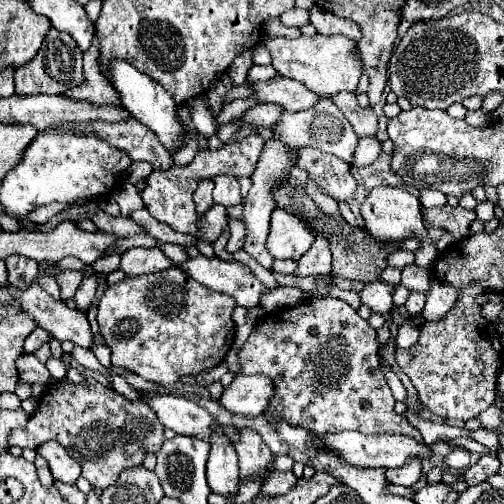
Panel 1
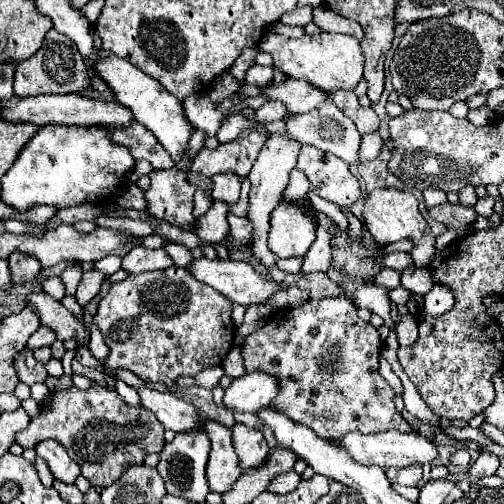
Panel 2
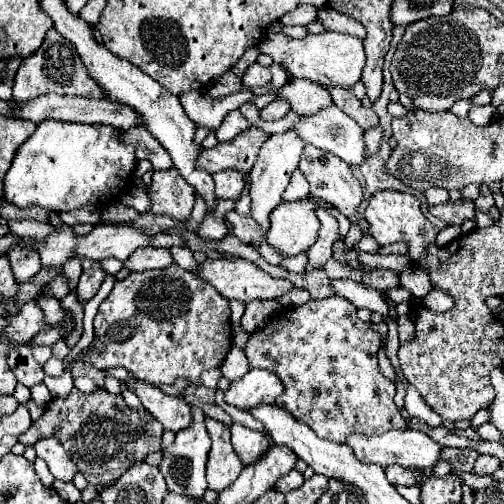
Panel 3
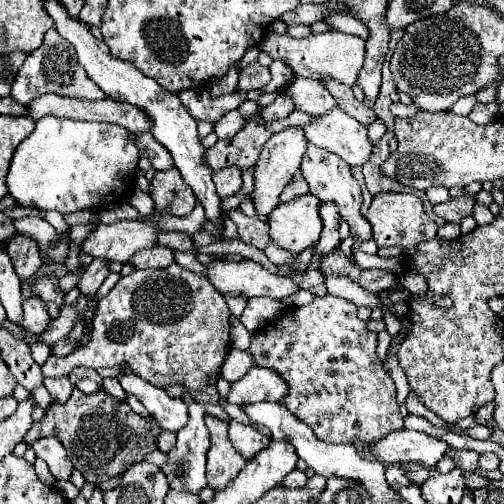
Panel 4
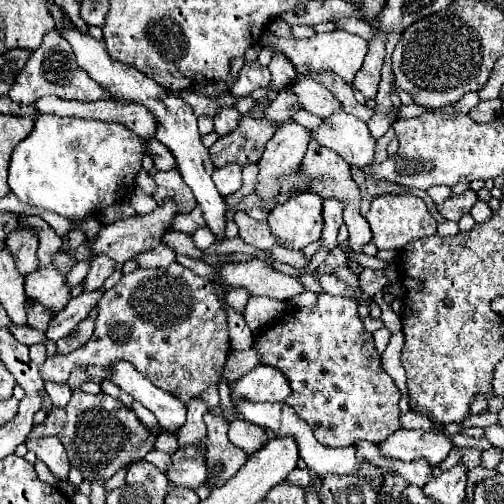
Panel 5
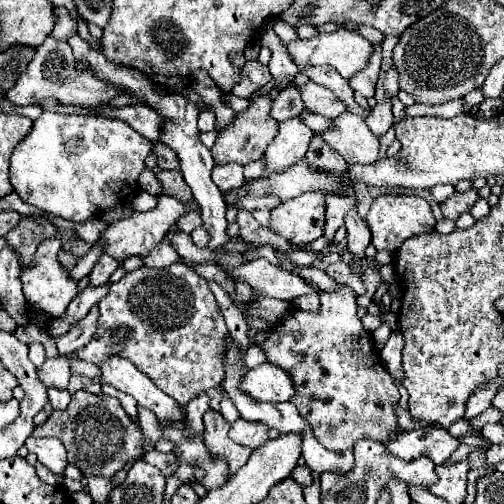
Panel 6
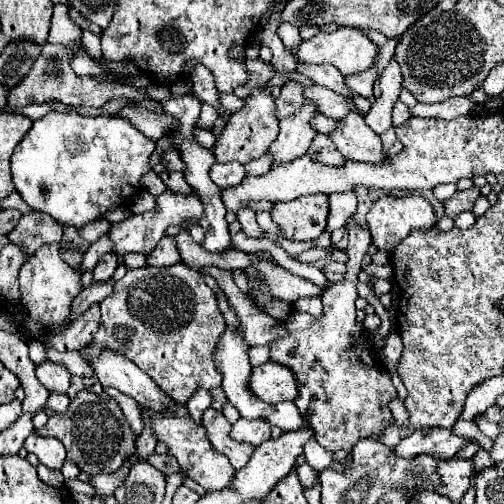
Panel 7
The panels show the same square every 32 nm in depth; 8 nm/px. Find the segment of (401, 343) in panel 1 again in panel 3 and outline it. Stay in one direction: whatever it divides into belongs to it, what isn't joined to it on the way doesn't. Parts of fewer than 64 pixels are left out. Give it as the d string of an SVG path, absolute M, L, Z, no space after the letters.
M400 316L398 318L398 334L400 334L400 342L408 342L412 338L414 332L414 324L410 316Z

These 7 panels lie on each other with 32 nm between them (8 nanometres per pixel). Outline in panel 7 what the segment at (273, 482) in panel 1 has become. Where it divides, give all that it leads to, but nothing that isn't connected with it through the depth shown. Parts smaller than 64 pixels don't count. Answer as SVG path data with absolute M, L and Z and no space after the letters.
M308 462L300 464L296 470L298 470L300 484L302 484L306 490L308 490L308 488L314 488L316 484L320 484L320 472L318 472L318 470L314 470Z

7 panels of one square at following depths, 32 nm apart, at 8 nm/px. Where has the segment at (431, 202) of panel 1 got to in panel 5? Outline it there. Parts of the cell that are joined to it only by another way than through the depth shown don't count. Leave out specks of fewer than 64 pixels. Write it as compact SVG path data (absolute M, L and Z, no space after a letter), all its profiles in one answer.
M432 186L432 188L428 190L428 194L430 194L430 198L432 198L436 204L442 204L446 198L452 196L452 188L450 188L450 186Z

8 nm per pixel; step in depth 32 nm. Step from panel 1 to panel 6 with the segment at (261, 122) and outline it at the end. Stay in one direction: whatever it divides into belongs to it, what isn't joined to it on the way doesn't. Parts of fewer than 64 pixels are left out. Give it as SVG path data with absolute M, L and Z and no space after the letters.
M288 84L284 90L280 90L278 98L274 100L272 118L276 118L280 122L280 120L300 114L302 108L304 108L304 102L300 98L300 88L296 84Z

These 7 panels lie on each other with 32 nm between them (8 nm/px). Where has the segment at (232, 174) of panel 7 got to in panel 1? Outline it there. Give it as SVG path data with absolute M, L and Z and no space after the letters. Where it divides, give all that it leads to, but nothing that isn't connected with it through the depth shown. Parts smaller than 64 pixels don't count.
M220 174L220 176L214 176L212 180L214 180L214 202L218 202L222 206L240 204L242 196L240 196L240 184L238 184L236 176Z

